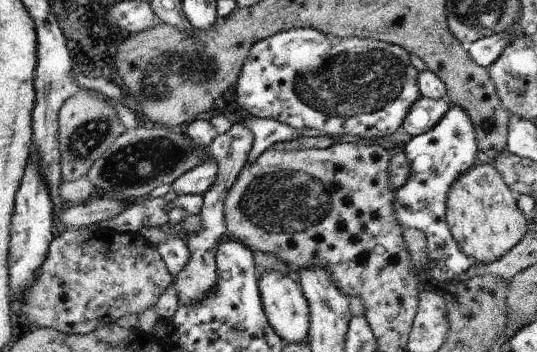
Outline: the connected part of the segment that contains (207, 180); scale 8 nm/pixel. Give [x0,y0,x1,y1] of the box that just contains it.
[172,158,218,195]

